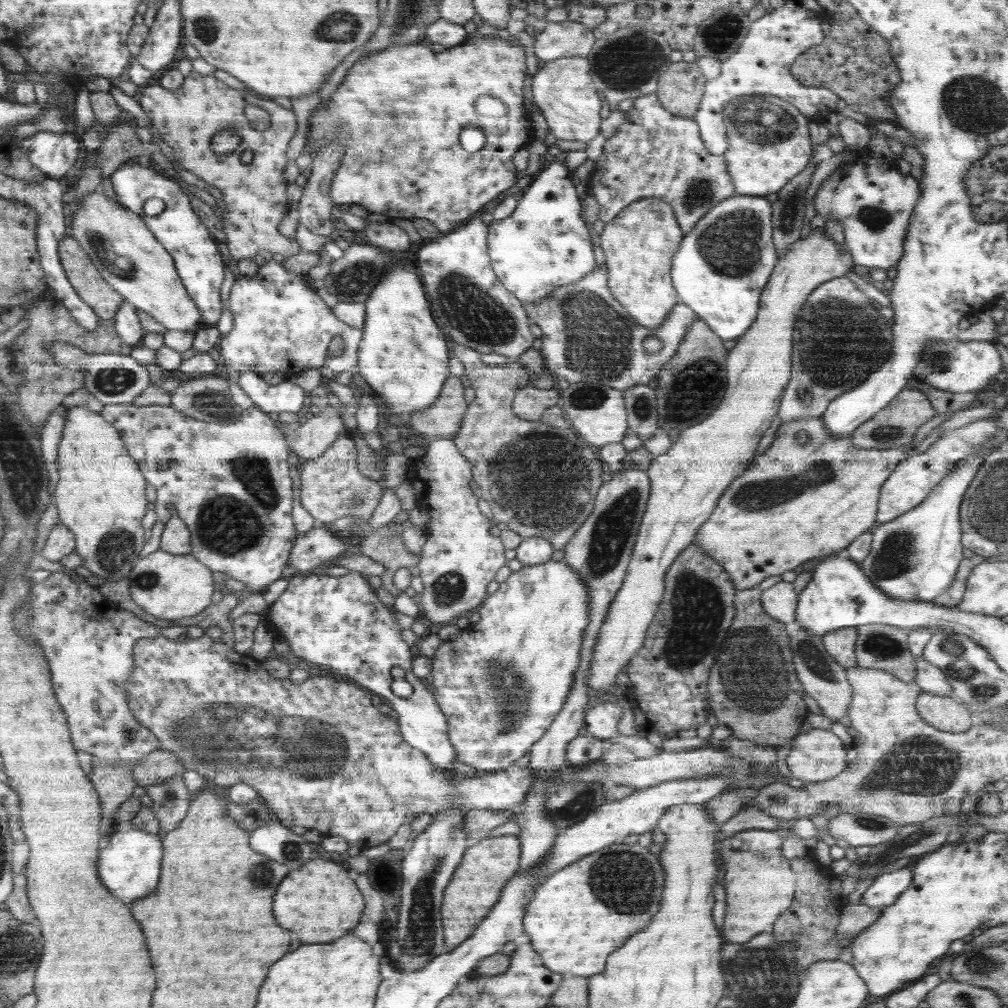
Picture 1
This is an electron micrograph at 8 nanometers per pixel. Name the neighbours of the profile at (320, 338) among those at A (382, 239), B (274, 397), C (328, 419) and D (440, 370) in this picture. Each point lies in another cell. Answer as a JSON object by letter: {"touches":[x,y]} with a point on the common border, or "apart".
{"A":"apart","B":{"touches":[252,372]},"C":"apart","D":{"touches":[358,349]}}

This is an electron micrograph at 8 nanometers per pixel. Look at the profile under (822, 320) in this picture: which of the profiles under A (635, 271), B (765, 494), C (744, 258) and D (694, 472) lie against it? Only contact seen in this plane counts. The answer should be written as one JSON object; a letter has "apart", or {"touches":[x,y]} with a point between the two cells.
{"A":"apart","B":{"touches":[800,418]},"C":"apart","D":{"touches":[791,337]}}

